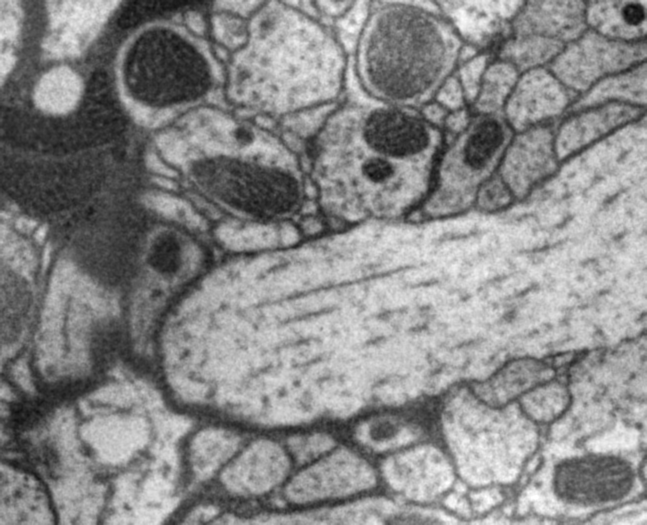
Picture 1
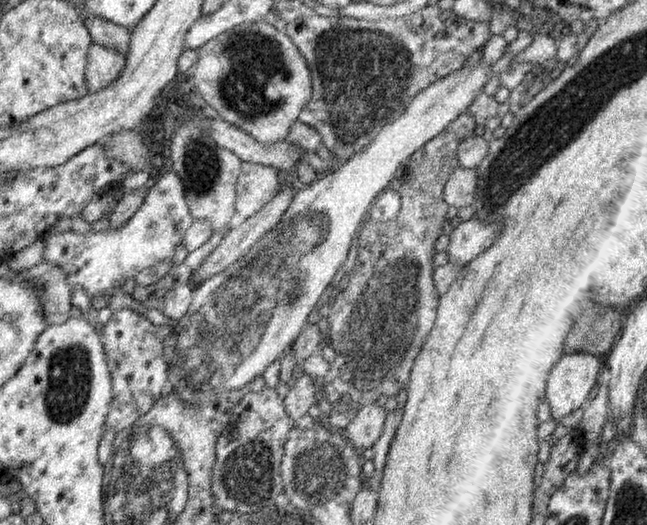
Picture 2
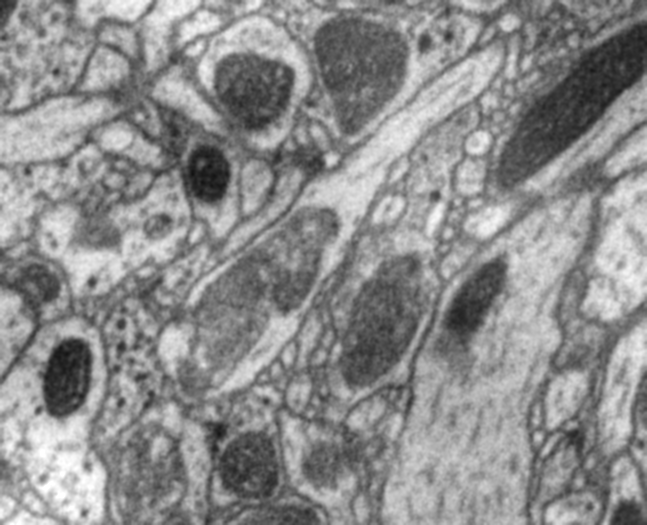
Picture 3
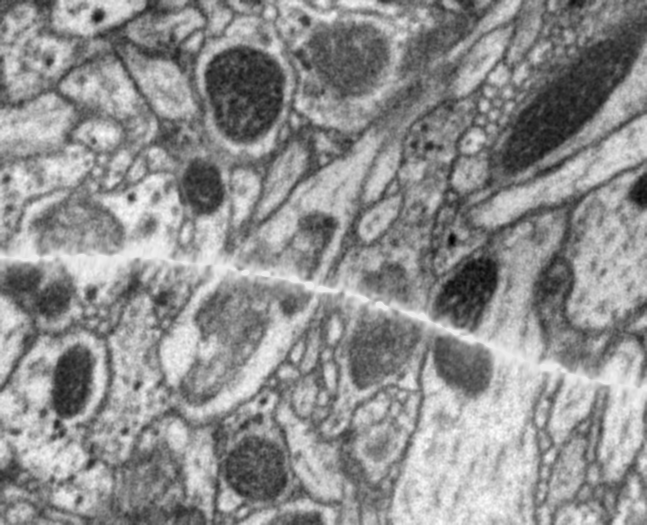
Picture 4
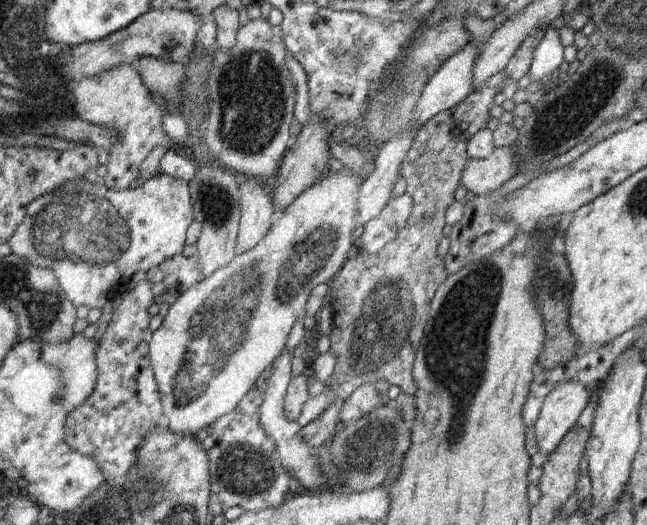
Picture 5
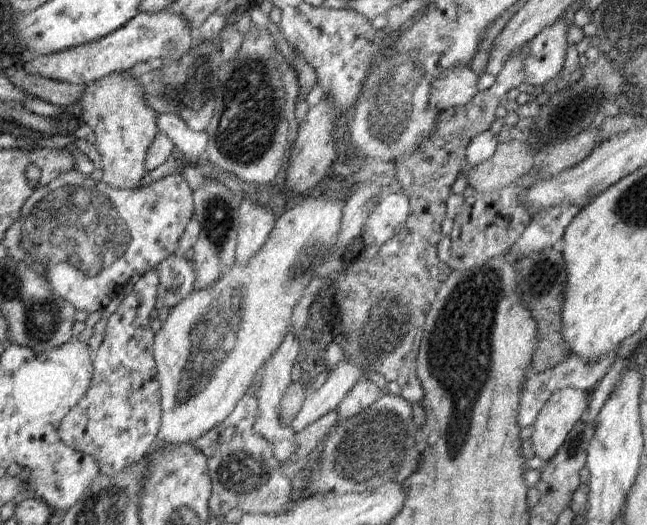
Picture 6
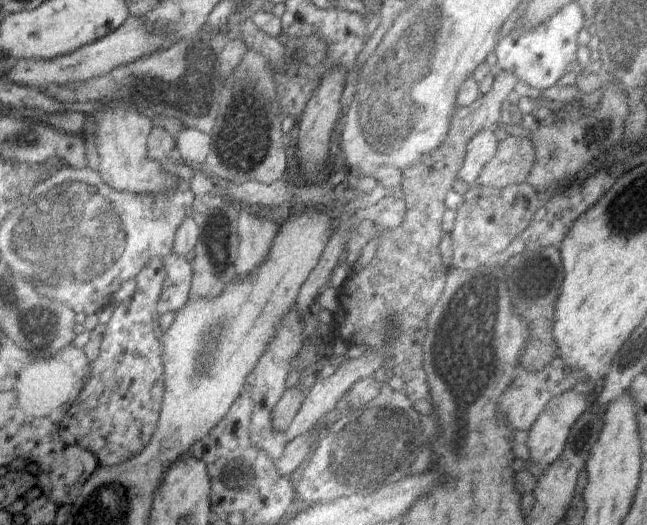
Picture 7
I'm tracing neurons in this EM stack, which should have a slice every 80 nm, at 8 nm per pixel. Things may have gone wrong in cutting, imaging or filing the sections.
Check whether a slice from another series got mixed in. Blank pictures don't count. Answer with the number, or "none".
1

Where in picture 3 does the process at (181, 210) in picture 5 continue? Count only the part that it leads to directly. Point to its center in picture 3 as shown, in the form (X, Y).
(96, 253)

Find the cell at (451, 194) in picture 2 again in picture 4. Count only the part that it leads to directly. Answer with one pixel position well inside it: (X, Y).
(471, 174)

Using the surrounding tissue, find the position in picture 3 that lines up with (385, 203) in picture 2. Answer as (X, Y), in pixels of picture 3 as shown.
(388, 195)

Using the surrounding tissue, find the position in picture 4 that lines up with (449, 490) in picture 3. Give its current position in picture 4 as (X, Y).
(457, 491)

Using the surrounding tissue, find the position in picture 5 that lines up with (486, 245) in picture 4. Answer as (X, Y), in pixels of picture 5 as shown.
(494, 246)

